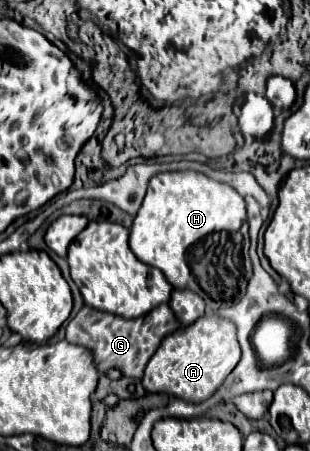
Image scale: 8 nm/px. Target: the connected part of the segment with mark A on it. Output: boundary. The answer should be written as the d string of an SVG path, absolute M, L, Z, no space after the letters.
M205 314L193 324L181 326L161 340L159 348L145 366L143 386L147 392L163 392L187 402L203 402L223 384L227 374L237 366L239 358L241 350L235 338L235 324L217 314Z

